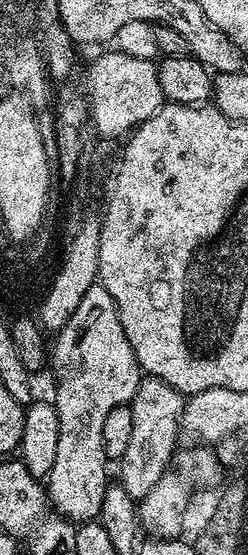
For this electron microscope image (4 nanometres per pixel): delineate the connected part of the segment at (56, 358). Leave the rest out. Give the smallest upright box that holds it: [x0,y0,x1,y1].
[45,284,141,523]

